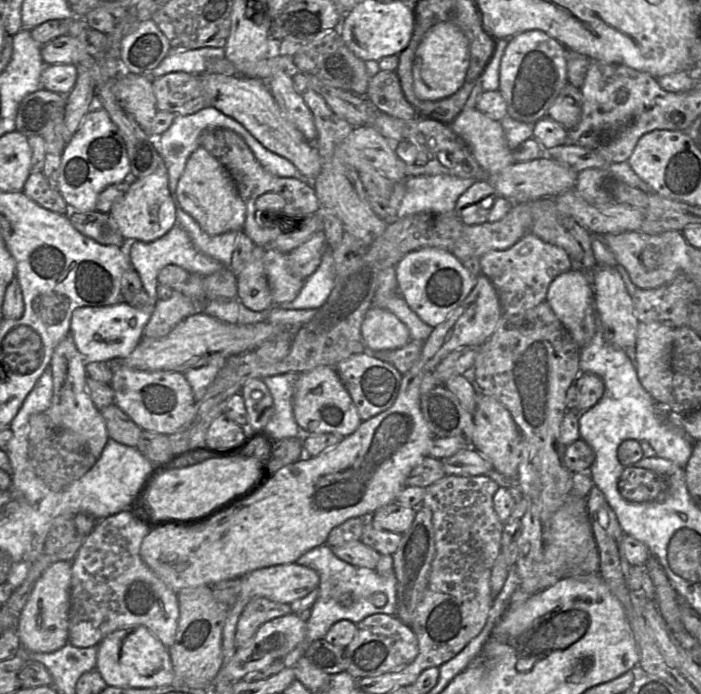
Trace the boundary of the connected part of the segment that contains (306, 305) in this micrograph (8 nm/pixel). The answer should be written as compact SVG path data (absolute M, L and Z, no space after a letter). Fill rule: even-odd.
M328 247L319 267L304 281L298 296L291 302L279 304L280 308L286 310L319 309L329 297L335 278L332 250Z

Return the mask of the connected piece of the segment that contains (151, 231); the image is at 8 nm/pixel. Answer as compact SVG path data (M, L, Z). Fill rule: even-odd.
M162 160L156 171L144 178L132 180L126 194L113 205L110 216L126 240L153 242L176 225L176 206L168 186L168 171Z

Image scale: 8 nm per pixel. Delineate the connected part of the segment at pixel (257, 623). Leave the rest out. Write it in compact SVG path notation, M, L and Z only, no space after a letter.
M264 597L252 599L241 613L235 633L235 646L246 646L264 623L291 614L289 604L271 601Z

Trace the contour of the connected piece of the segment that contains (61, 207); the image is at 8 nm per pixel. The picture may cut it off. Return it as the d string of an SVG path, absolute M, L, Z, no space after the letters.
M42 172L31 173L22 192L40 207L58 214L68 214L70 208L61 193L53 189Z

